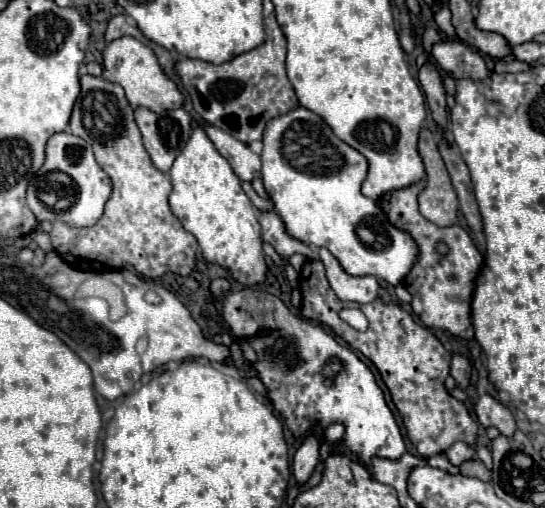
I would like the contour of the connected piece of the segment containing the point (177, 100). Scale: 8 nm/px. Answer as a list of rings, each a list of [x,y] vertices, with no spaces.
[[[122,36],[110,42],[102,52],[102,56],[104,56],[104,78],[124,88],[132,108],[144,106],[150,108],[152,112],[162,112],[170,108],[180,108],[184,104],[184,94],[178,90],[178,84],[166,76],[166,72],[158,64],[156,54],[140,40],[132,36]]]

